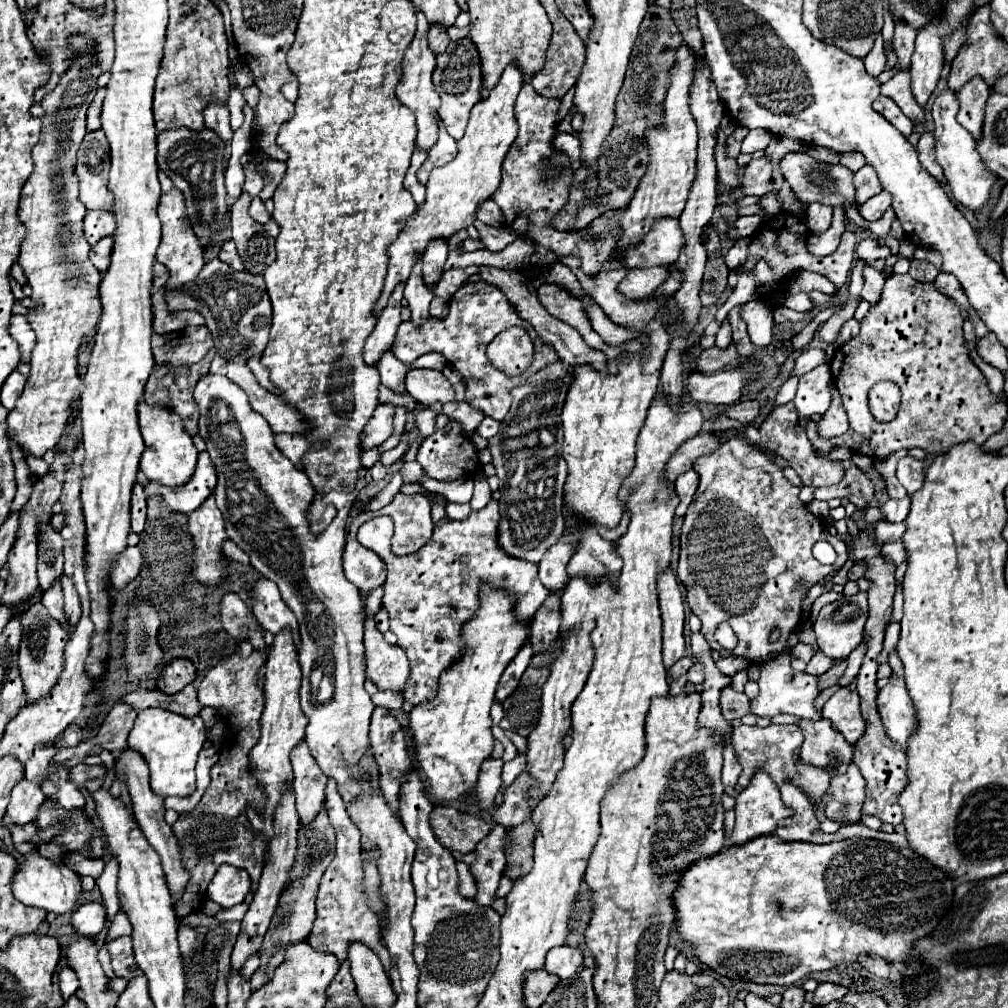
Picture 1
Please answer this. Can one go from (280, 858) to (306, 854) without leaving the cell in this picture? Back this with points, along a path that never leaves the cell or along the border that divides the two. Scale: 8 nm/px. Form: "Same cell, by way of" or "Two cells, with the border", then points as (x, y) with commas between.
Two cells, with the border (265, 936), (273, 914), (277, 909), (284, 885), (290, 879), (290, 871), (292, 865), (294, 865), (295, 854), (297, 853), (298, 831), (301, 826)

